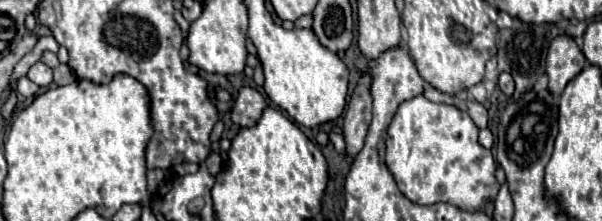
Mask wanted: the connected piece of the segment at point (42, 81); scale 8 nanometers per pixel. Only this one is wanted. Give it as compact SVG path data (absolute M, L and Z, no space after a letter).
M42 61L34 63L34 65L30 67L30 71L26 73L26 77L28 77L30 81L34 81L36 85L40 85L40 87L52 85L52 69L50 69L48 65L44 65Z

